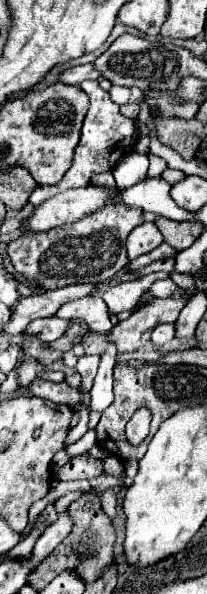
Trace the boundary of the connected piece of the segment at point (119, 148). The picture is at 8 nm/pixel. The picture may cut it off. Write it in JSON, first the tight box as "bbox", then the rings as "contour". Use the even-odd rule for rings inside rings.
{"bbox":[29,81,137,205],"contour":[[[83,81],[81,89],[89,95],[91,105],[89,105],[89,111],[85,115],[85,123],[83,123],[83,129],[81,129],[81,141],[79,141],[79,145],[75,149],[73,163],[71,163],[69,171],[65,173],[63,181],[59,181],[57,185],[51,185],[51,187],[39,185],[31,193],[31,199],[29,199],[31,205],[39,205],[45,199],[49,199],[49,197],[53,197],[57,193],[63,193],[67,189],[91,185],[91,177],[95,173],[111,173],[113,167],[121,161],[121,157],[131,153],[135,143],[137,143],[137,123],[119,113],[119,105],[115,105],[109,99],[109,93],[99,87],[99,81]]]}

